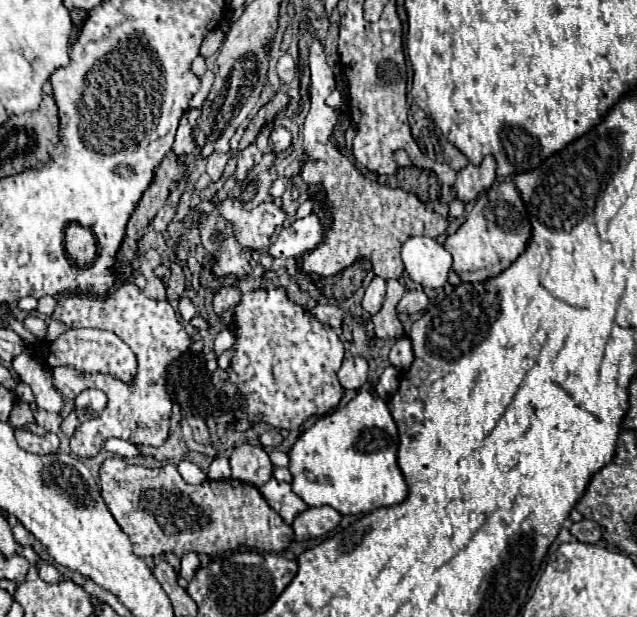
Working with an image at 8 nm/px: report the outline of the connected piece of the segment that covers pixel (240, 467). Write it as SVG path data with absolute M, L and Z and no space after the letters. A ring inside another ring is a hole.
M249 443L239 445L231 453L231 471L233 479L261 487L271 479L273 465L263 447L253 447Z

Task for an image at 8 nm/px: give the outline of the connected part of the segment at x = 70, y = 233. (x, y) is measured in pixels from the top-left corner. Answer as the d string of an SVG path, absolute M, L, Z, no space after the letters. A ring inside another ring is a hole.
M71 223L65 229L65 247L71 257L71 261L79 263L79 247L97 247L93 231L87 227L81 227L79 223Z

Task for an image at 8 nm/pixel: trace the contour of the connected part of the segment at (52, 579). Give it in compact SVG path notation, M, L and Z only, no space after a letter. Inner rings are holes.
M37 557L37 571L39 571L39 577L47 583L57 583L61 581L61 573L55 565L51 565L49 561L45 561L43 557Z

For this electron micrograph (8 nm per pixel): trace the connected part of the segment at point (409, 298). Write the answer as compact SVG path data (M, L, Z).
M413 289L413 291L407 291L407 293L401 297L401 301L399 301L399 305L397 305L397 311L411 315L411 313L423 311L427 305L429 305L429 297L427 297L423 291Z

